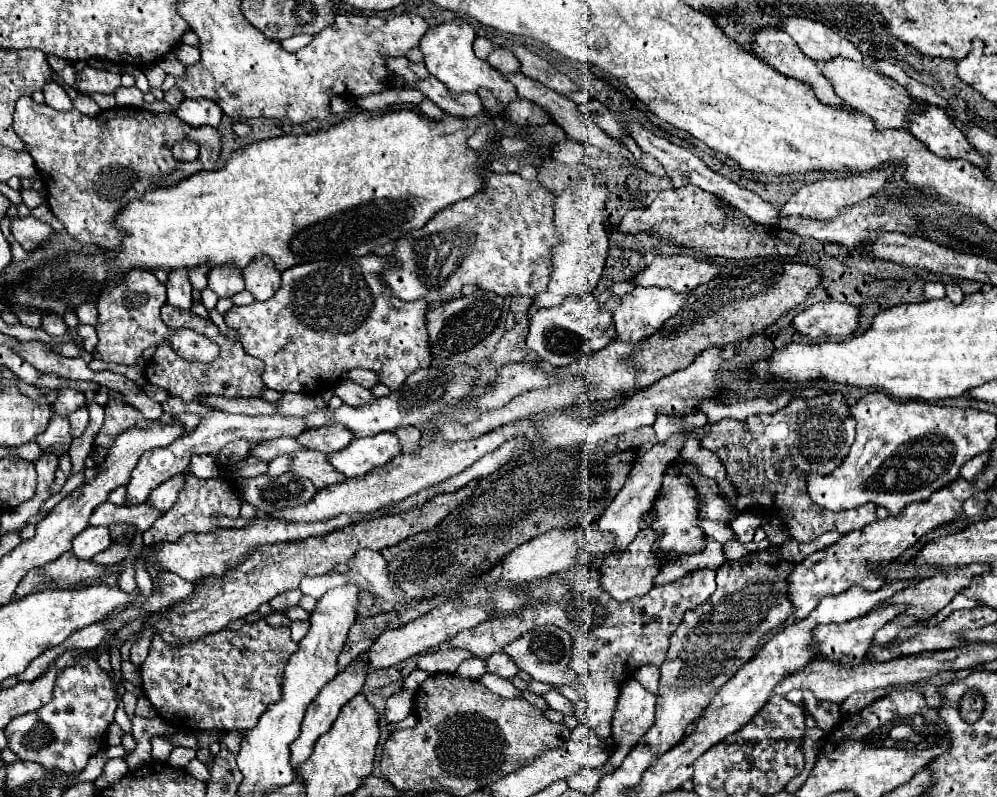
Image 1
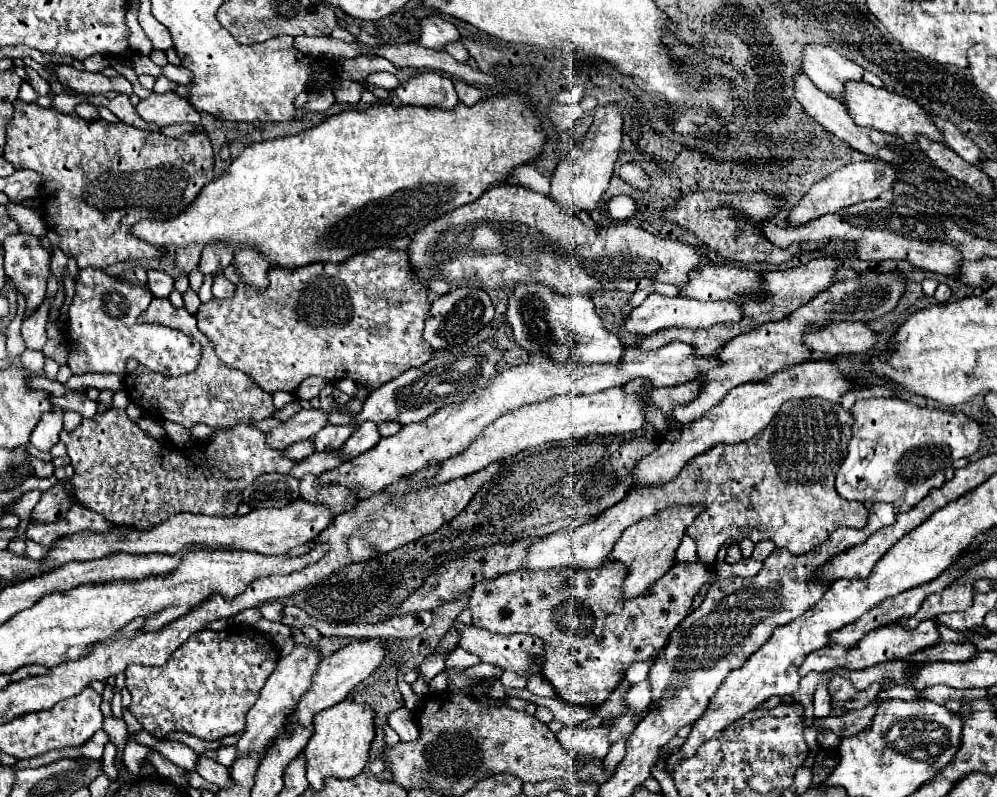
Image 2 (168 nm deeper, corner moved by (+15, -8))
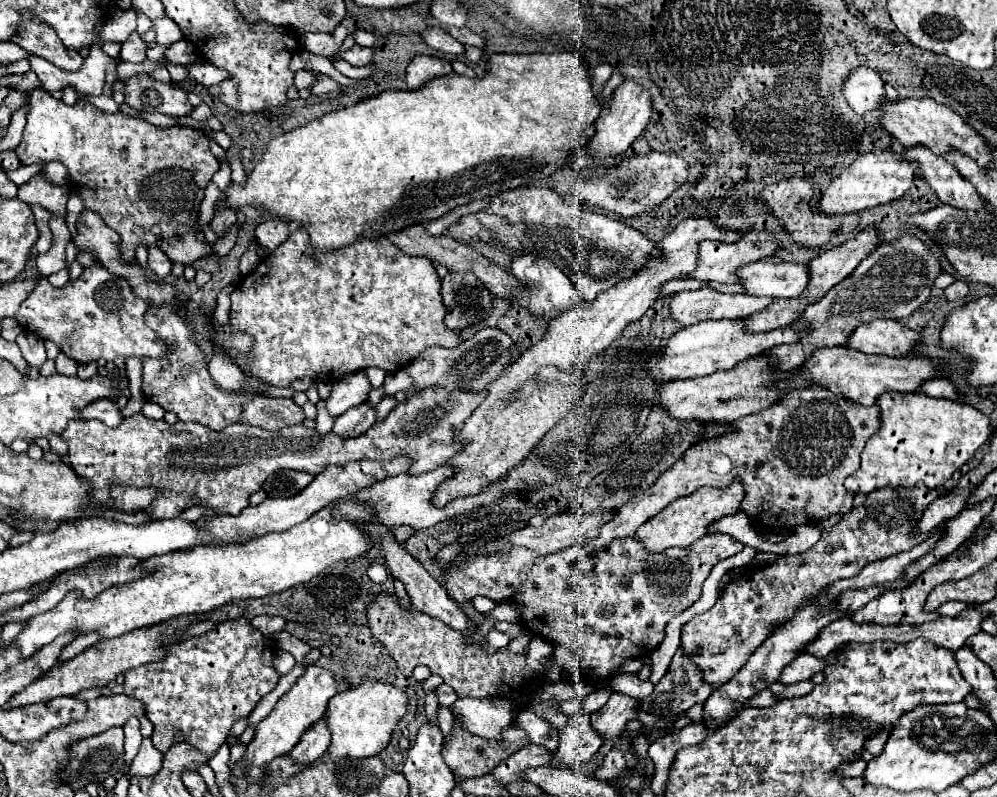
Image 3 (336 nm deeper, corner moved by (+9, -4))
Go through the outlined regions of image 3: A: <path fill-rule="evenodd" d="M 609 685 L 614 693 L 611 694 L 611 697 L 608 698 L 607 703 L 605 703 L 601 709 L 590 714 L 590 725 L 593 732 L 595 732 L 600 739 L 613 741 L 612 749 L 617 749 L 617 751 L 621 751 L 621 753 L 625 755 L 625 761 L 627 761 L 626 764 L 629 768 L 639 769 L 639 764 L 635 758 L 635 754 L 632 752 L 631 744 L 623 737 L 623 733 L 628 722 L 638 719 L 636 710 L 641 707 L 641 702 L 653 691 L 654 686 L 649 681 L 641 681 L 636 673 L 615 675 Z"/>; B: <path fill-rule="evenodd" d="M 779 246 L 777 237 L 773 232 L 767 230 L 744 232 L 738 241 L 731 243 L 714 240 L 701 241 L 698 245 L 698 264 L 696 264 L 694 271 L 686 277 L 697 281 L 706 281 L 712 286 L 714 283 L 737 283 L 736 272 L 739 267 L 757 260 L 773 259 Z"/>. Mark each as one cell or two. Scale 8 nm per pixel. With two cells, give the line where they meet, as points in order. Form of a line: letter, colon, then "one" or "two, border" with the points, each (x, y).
A: two, border (614, 692), (620, 691), (634, 697), (640, 703)
B: one

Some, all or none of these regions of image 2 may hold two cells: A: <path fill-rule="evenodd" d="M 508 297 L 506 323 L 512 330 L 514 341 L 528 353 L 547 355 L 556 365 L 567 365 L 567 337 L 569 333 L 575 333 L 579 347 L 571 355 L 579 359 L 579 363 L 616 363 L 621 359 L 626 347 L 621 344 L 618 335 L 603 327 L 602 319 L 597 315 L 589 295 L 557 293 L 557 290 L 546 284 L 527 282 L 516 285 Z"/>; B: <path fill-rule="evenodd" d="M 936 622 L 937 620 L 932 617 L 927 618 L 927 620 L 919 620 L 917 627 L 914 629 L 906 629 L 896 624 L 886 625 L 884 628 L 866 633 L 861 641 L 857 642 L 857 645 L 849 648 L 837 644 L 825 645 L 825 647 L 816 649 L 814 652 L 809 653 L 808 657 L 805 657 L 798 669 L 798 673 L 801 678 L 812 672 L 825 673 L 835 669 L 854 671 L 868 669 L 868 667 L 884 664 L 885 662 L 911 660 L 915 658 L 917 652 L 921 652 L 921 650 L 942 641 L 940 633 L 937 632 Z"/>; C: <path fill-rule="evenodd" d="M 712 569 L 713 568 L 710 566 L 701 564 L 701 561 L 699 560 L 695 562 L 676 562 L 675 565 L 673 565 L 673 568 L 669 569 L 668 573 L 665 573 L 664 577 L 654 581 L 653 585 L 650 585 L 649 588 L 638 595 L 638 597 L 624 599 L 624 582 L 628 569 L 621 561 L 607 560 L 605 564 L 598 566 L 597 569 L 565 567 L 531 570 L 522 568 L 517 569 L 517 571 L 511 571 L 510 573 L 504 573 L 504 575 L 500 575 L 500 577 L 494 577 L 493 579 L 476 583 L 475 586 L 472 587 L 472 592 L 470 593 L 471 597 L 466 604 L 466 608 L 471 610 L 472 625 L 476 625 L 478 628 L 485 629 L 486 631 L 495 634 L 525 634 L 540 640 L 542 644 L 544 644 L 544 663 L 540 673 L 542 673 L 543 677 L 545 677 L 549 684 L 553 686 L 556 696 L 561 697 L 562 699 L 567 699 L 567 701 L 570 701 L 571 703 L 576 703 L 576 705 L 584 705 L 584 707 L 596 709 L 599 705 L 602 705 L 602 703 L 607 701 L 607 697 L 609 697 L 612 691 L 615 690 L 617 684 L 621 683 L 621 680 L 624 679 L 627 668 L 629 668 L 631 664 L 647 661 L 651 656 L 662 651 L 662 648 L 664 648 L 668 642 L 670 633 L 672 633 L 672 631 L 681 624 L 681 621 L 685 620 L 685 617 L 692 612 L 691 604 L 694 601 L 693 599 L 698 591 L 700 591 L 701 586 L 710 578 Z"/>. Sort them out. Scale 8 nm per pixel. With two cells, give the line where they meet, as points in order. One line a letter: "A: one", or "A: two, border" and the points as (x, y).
A: one
B: one
C: one

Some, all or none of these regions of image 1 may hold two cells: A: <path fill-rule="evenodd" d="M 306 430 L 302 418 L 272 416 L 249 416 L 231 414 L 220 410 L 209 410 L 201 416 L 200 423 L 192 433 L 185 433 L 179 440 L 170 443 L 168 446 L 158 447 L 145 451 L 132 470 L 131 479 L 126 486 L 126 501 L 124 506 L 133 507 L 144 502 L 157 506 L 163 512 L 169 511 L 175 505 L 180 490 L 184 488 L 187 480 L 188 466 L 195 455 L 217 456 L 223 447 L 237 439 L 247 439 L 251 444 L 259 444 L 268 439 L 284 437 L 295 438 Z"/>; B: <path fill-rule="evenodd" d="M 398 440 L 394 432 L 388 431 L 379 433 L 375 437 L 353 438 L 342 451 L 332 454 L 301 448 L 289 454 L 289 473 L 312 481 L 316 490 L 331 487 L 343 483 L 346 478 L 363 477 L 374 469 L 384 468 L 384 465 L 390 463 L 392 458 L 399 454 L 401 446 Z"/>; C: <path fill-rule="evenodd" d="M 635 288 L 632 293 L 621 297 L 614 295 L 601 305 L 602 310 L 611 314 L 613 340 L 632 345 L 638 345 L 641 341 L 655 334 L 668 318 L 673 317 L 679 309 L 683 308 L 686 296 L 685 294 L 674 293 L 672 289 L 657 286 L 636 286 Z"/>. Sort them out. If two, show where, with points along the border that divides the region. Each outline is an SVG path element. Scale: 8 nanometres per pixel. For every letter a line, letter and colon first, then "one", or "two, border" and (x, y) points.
A: two, border (186, 472), (176, 473), (160, 483), (147, 497), (147, 501)
B: two, border (328, 454), (328, 461), (346, 477)
C: one

